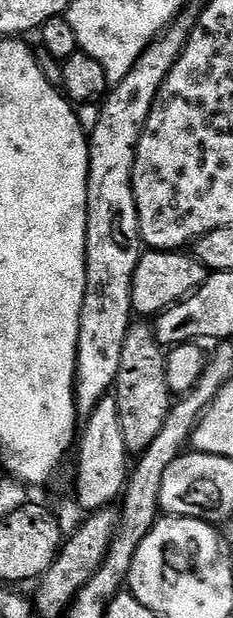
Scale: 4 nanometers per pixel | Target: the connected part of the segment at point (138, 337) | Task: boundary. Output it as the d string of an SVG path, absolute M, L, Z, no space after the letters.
M143 320L132 321L127 329L125 344L121 348L121 368L113 387L117 412L121 412L121 433L128 455L144 454L157 440L157 432L167 419L173 405L173 395L167 383L167 354L155 339L155 327Z

